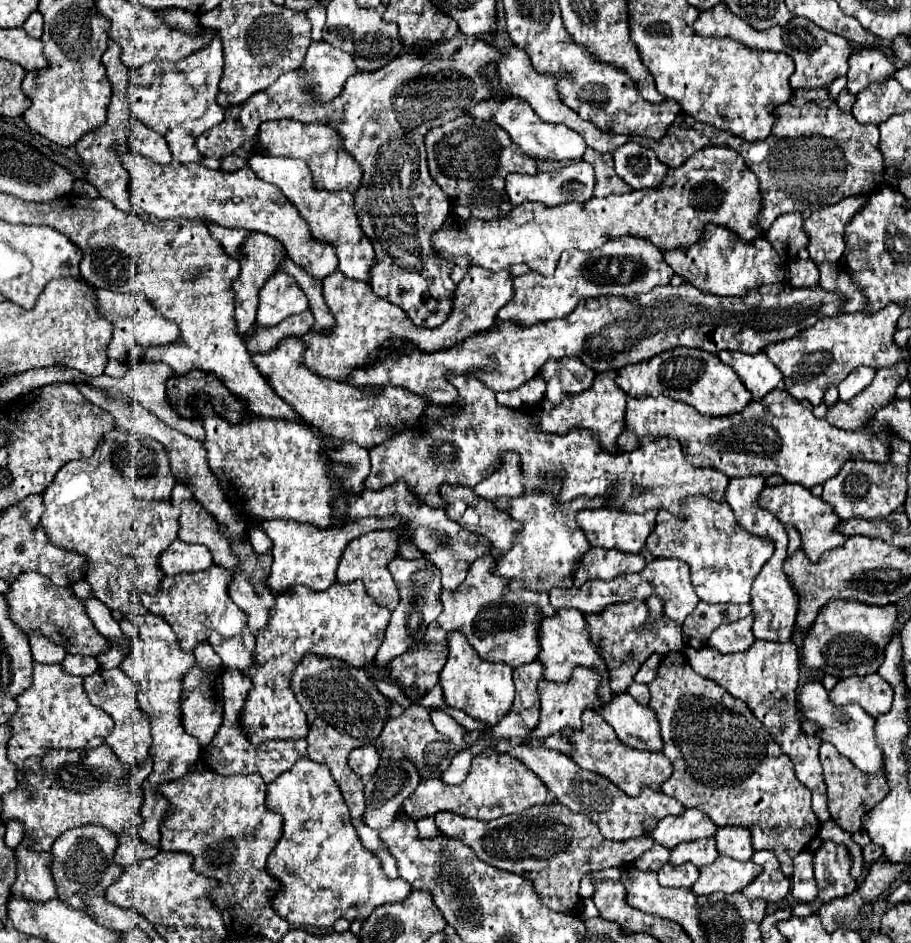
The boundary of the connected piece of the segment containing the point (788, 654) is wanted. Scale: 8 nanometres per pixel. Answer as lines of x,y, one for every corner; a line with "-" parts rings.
757,640
751,650
747,652
731,652
721,654
715,648
693,650
685,648
687,662
695,672
701,676
713,678
715,682
723,684
735,698
743,700
749,710
769,728
775,742
781,746
783,754
787,754
793,762
795,776
813,792
813,810
821,822
829,820
827,808
827,794
823,788
823,774
819,762
819,744
821,738
817,734
809,736
801,730
801,718
797,716
797,684
799,684
799,670
801,670
801,656
799,648
789,642
763,642

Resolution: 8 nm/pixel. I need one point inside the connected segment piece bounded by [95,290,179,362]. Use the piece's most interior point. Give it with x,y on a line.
135,323

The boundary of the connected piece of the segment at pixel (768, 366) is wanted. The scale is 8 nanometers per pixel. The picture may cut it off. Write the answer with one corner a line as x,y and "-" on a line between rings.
723,350
719,352
719,358
735,368
747,390
753,394
753,400
761,400
767,392
777,388
783,380
781,370
767,358
765,352
761,354
743,354
743,352
731,352

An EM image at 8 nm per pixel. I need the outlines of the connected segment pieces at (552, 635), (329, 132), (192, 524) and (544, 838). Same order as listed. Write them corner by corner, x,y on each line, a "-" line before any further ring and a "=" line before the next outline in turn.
557,610
555,616
551,618
543,618
543,628
539,634
539,644
541,644
541,652
539,652
539,662
545,668
545,678
551,682
559,682
559,684
567,684
571,680
573,668
575,666
585,666
591,668
595,672
601,674
601,684
599,684
599,702
605,706
609,704
609,700
615,696
609,688
609,670
605,666
605,658
599,652
599,646
591,640
591,634
587,632
587,620
581,612
575,610
=
291,118
263,122
259,128
259,142
255,146
255,152
263,154
263,156
287,156
287,158
305,160
313,172
315,188
321,188
327,192
351,188
351,194
355,194
361,186
361,178
363,178
361,166
343,148
343,142
341,142
337,130
333,126
329,126
327,120
317,120
311,124
303,124
303,122
291,120
=
179,480
173,490
173,506
181,510
179,538
187,544
203,544
211,550
213,562
223,568
239,568
239,560
231,552
231,540
219,530
217,520
193,498
187,482
=
557,800
545,802
523,810
521,814
503,816
491,822
471,820
455,816
453,812
435,814
437,828
455,840
463,840
475,848
481,860
493,864
495,868
527,876
535,884
539,898
551,906
555,912
581,918
583,900
579,896
579,882
589,872
599,872
609,866
627,866
631,860
641,856
653,846
651,836
637,836
623,842
607,840
601,836
599,828
587,818
571,812

